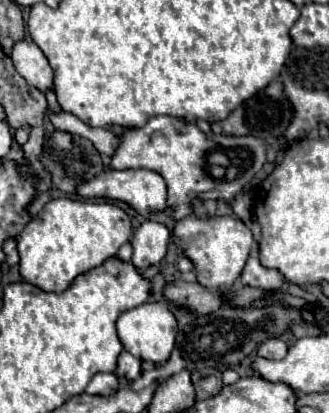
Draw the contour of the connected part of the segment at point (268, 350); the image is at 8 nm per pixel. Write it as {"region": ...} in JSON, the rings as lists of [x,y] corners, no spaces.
{"region":[[[268,339],[260,345],[258,349],[258,355],[260,357],[266,357],[266,359],[282,359],[288,351],[288,345],[282,341],[282,339]]]}

